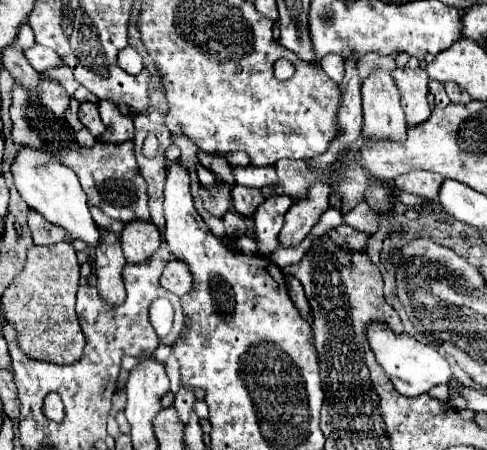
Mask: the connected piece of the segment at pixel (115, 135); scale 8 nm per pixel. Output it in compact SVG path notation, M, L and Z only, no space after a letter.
M99 102L101 120L107 126L105 134L101 136L103 142L123 142L133 138L133 120L119 112L117 106L111 106L111 102Z

